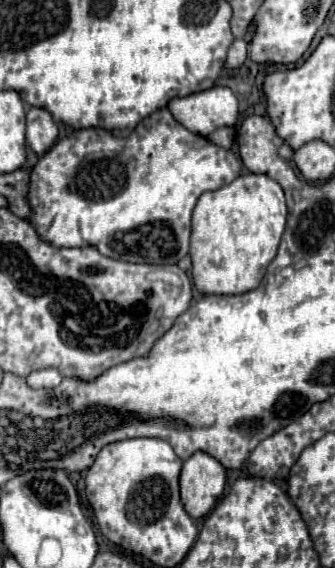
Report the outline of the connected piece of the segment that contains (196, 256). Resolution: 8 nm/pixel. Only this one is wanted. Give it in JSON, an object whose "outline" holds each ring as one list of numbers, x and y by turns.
{"outline":[[243,174,239,176,237,180,233,180,231,184,215,190,215,192,205,192,201,194,201,198,197,200,197,206,193,208,193,224,191,224,191,262,193,262,193,284,199,292,203,294,243,294,243,292,249,292,249,290,255,290,259,286,259,282,263,280,265,276,265,268,267,264,275,258,277,254,277,248,279,248,279,242,281,242,281,234,285,230,285,220,287,220,287,206,285,206,285,196,283,196,283,190,281,186,271,180,269,176,263,176,263,174]]}

